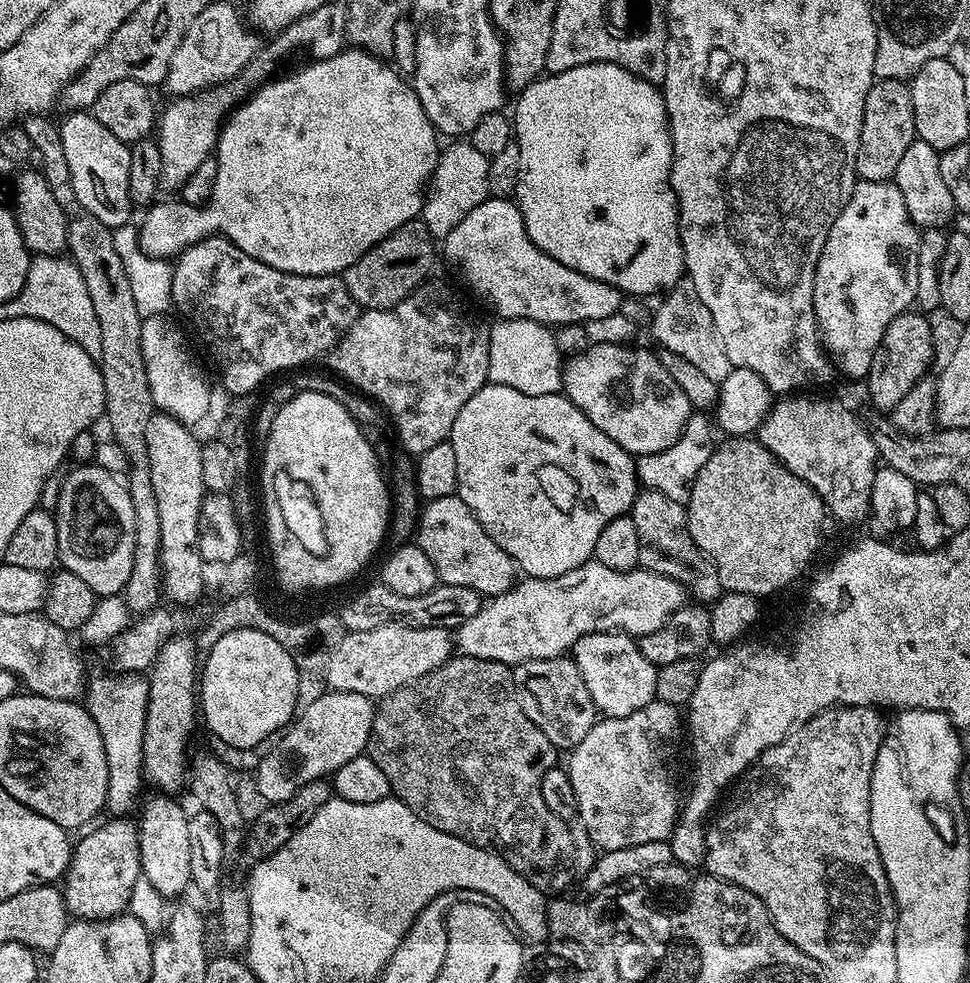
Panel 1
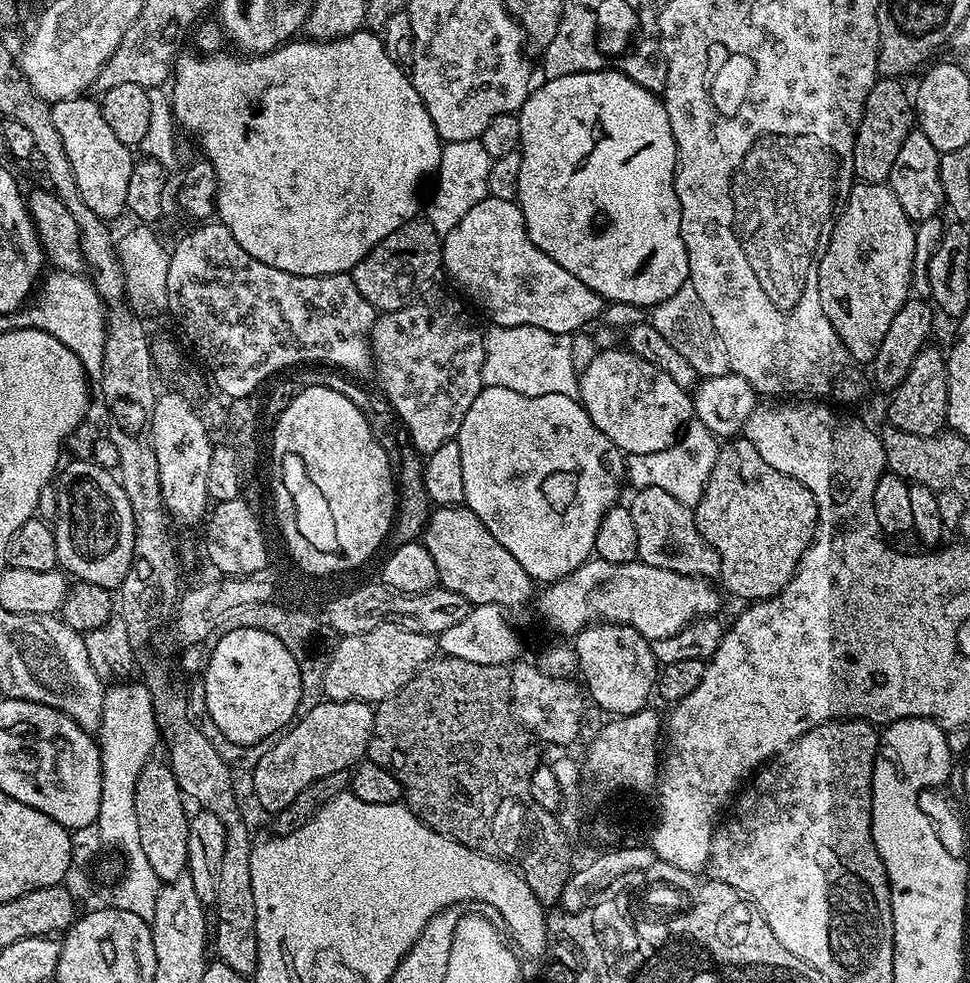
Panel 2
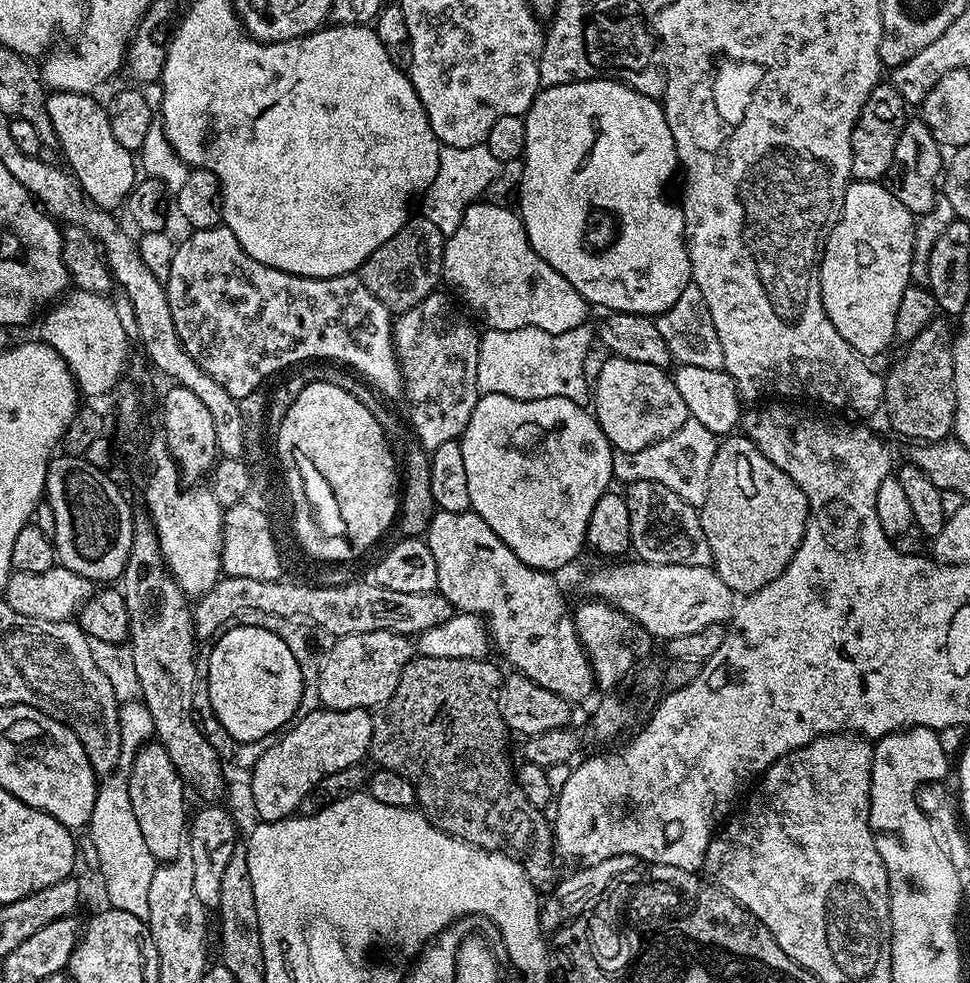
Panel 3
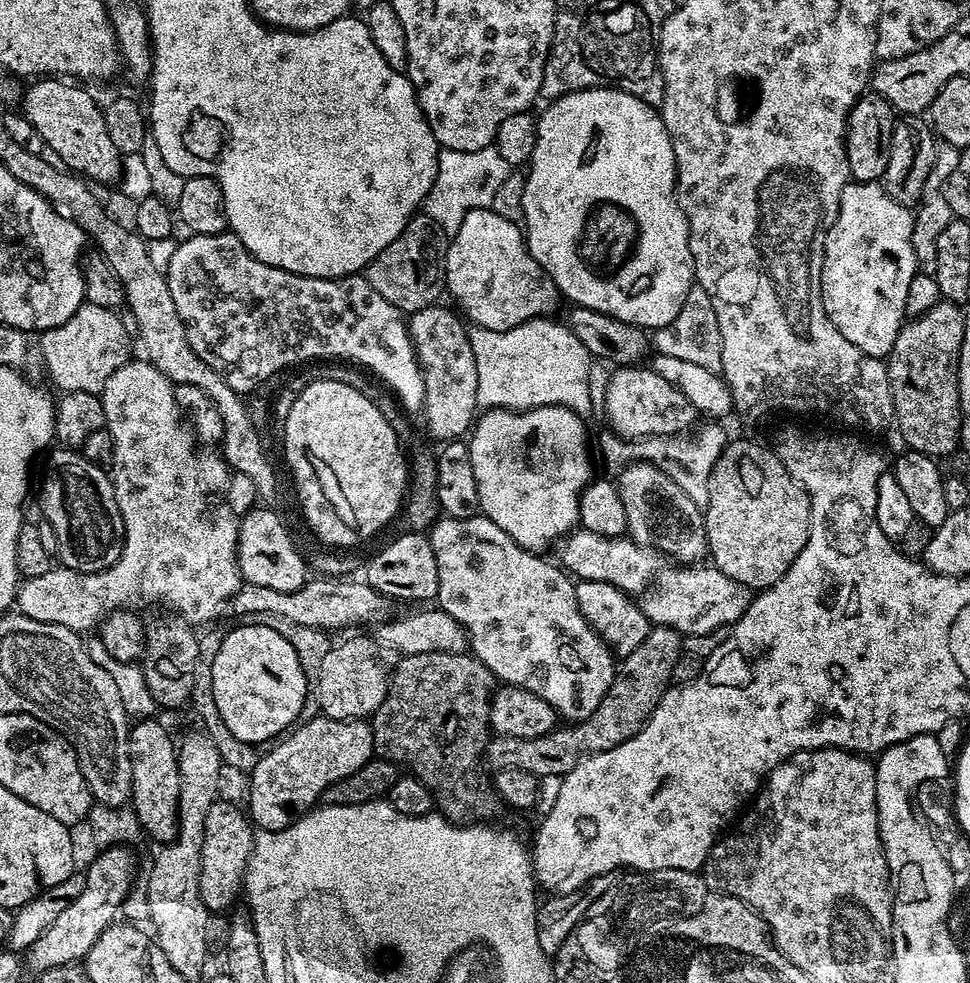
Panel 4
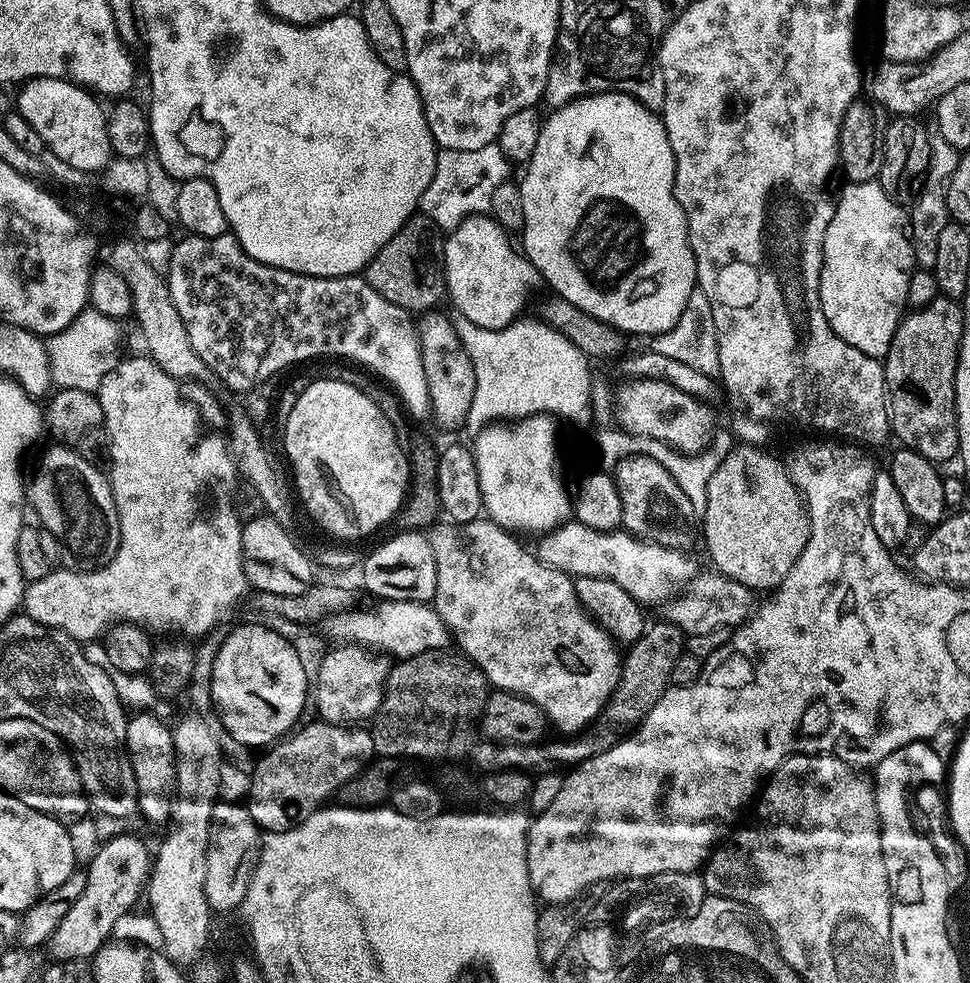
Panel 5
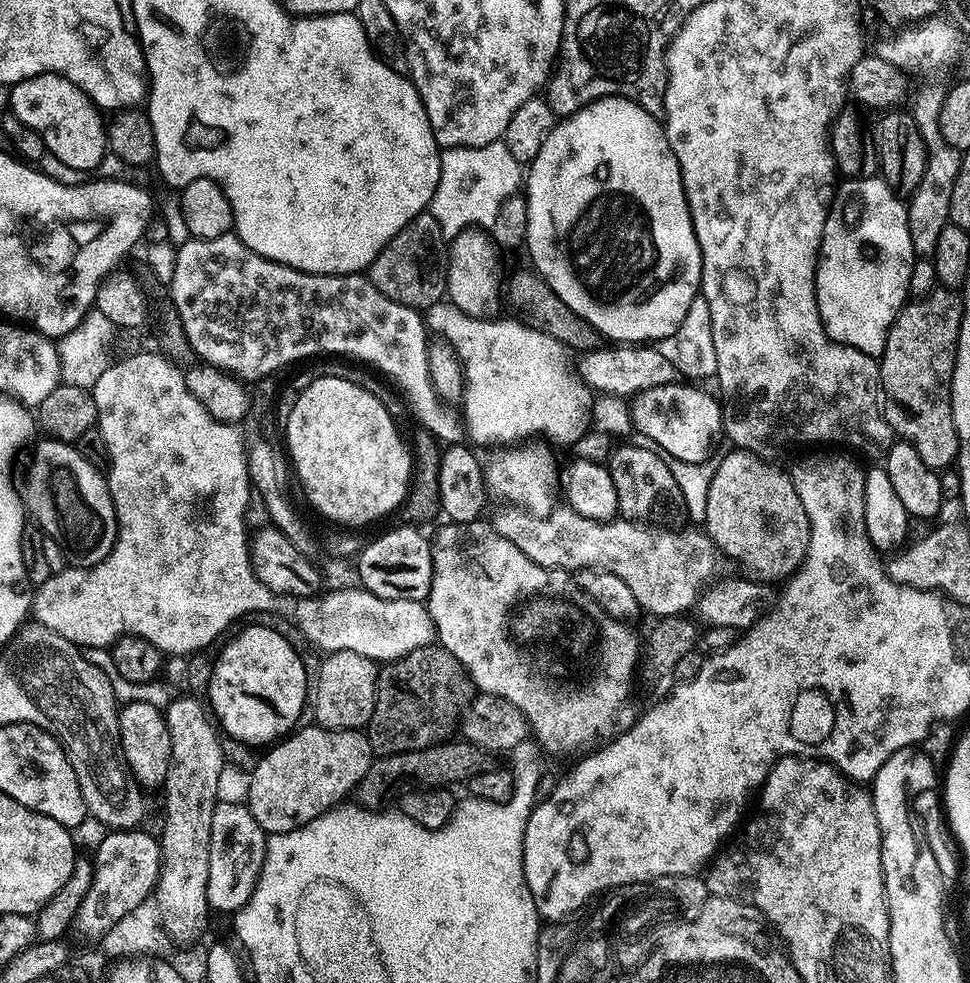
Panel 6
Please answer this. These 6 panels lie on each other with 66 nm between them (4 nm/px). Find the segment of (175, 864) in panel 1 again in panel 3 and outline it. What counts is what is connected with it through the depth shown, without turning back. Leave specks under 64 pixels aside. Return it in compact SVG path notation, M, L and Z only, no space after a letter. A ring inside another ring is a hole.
M149 742L137 750L132 768L127 773L130 805L134 808L147 849L157 862L177 860L188 839L190 808L184 805L186 785L174 762L170 762L170 754L158 742Z

